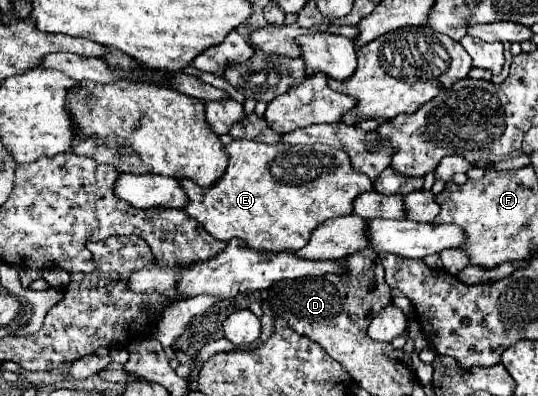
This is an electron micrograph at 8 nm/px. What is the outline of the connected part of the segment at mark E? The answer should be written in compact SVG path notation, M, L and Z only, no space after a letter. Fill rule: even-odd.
M235 140L225 150L229 152L229 166L221 180L217 180L217 184L213 184L211 188L201 188L191 180L181 180L181 186L189 196L189 206L185 206L185 212L193 216L213 238L223 242L239 238L255 250L301 250L309 242L309 236L317 226L337 216L349 216L353 212L353 200L363 192L375 190L371 178L353 170L349 154L331 146L289 144L287 148L285 144L269 146L253 140Z

